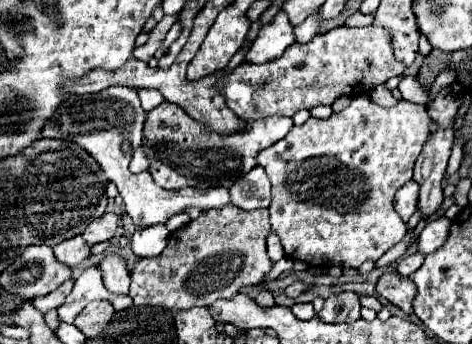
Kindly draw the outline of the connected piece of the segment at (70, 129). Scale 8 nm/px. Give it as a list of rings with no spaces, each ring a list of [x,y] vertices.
[[[107,87],[101,93],[95,95],[71,95],[65,97],[57,111],[51,115],[51,119],[43,125],[43,137],[49,139],[63,139],[77,143],[83,147],[105,171],[107,179],[113,181],[119,189],[119,195],[125,201],[125,211],[133,219],[137,227],[151,227],[157,223],[165,223],[175,213],[181,213],[185,207],[197,207],[201,211],[205,209],[219,209],[229,203],[229,189],[225,187],[213,187],[207,191],[197,189],[179,189],[179,191],[165,191],[159,185],[153,183],[151,175],[133,175],[127,165],[133,155],[133,125],[141,123],[143,127],[143,107],[137,95],[137,89],[133,87]]]

